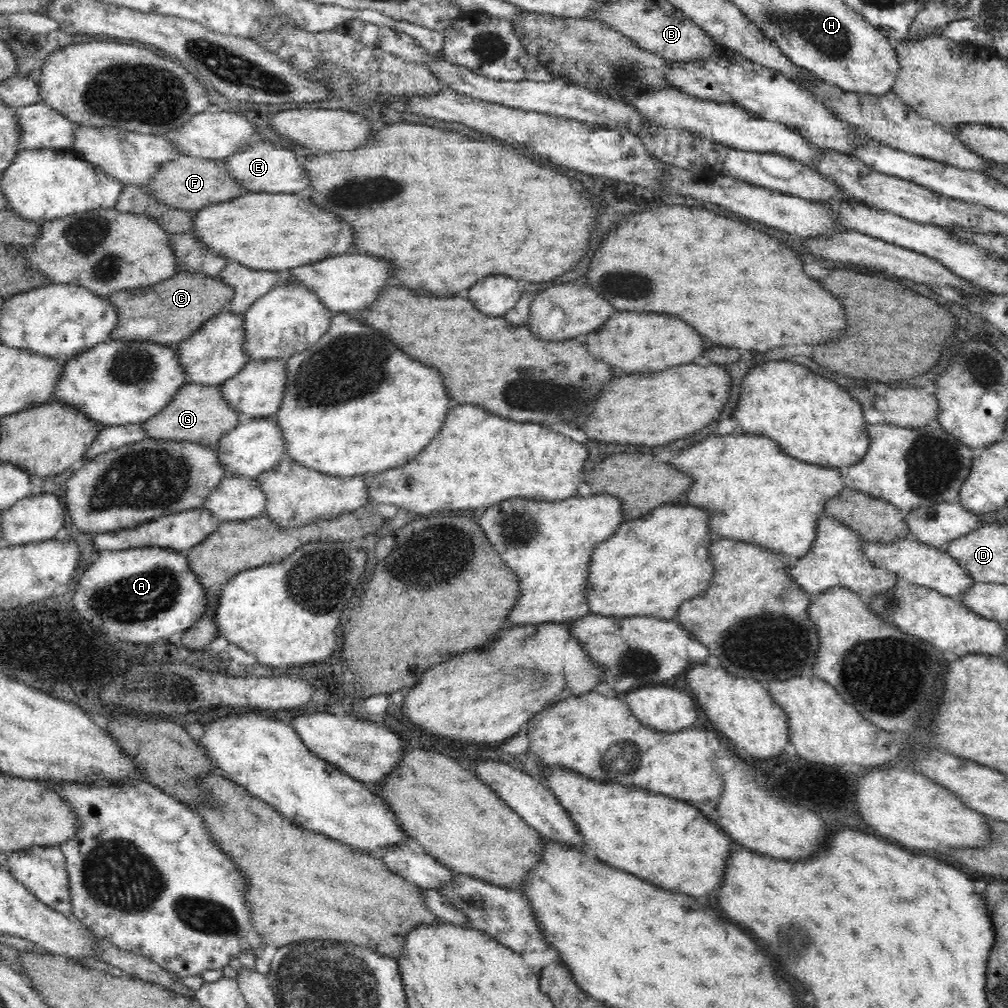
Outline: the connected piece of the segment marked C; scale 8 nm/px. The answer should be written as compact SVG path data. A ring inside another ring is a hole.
M181 270L169 279L160 282L160 284L152 285L152 288L118 291L114 293L114 296L110 296L108 299L114 302L120 315L120 322L118 322L116 329L112 329L109 338L114 340L152 340L170 345L184 342L208 320L227 310L226 306L230 304L235 293L234 288L225 284L219 276L208 276L203 272Z

